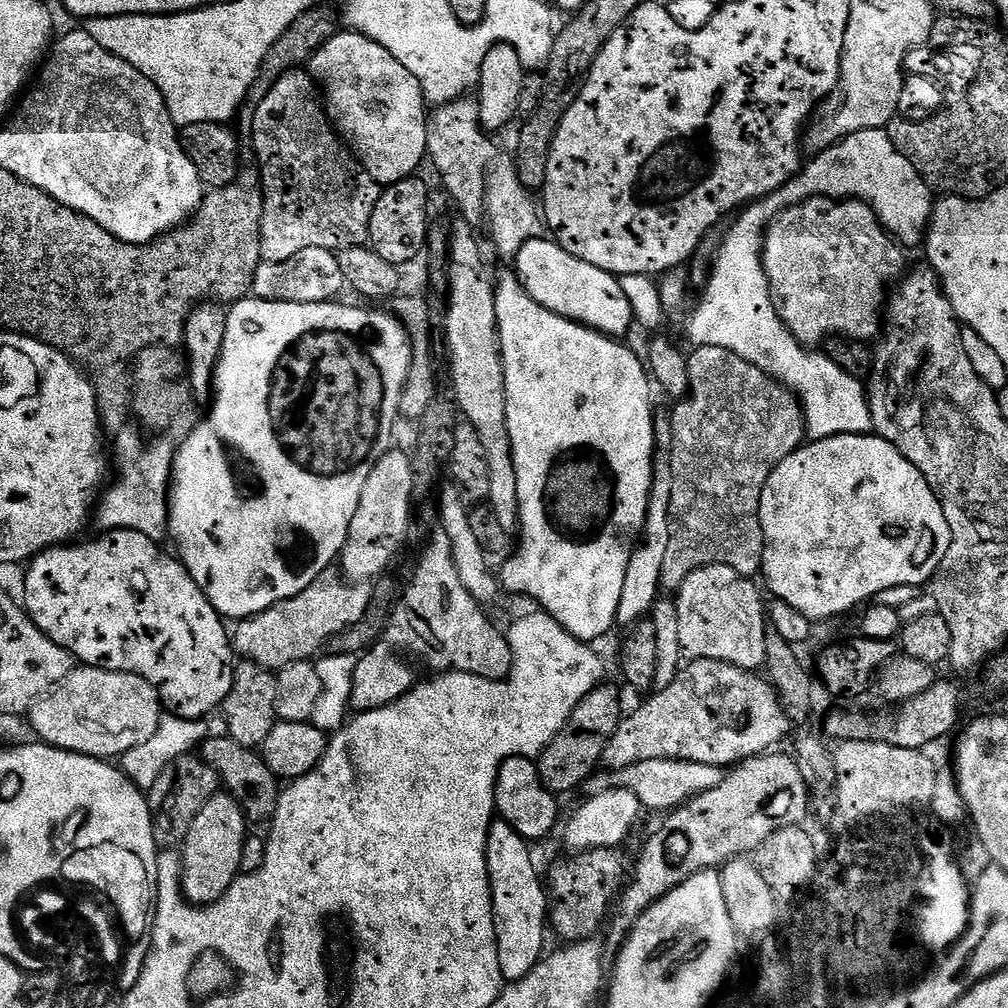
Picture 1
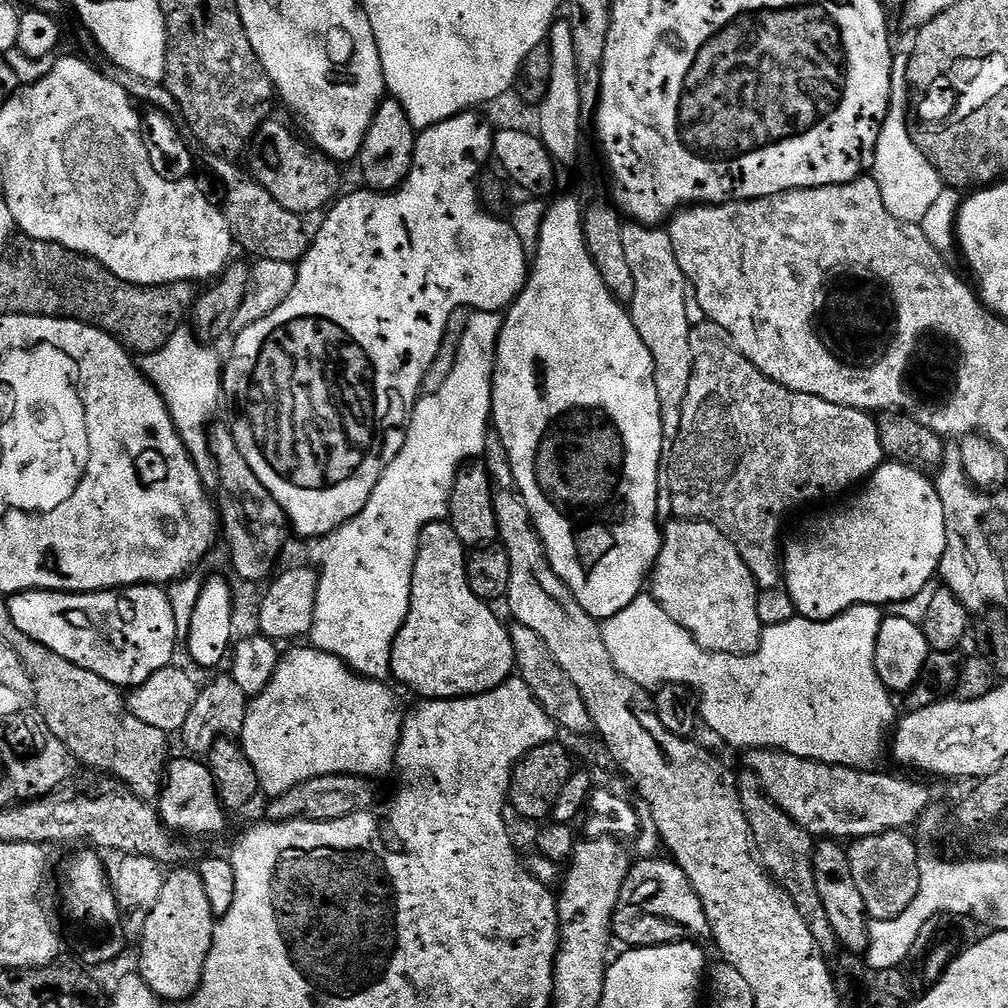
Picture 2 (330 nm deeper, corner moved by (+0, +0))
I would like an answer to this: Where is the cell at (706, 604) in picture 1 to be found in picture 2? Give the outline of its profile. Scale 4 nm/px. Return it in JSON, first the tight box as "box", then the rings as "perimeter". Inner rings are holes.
{"box":[650,519,762,656],"perimeter":[[[673,519],[663,529],[660,542],[660,553],[656,559],[656,567],[650,573],[650,594],[694,638],[698,646],[708,652],[730,654],[731,656],[748,656],[756,652],[760,645],[762,625],[758,618],[758,602],[756,593],[758,585],[750,574],[742,554],[713,524],[705,520]]]}

